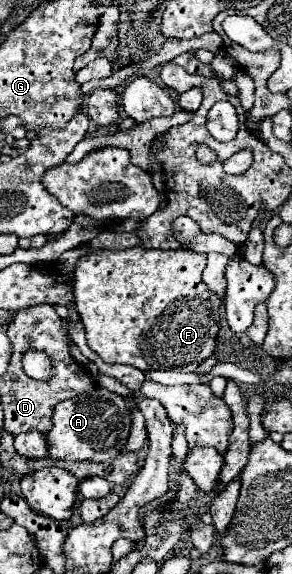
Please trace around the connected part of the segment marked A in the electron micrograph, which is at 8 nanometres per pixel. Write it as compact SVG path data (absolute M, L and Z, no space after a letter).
M104 387L94 389L94 393L82 393L82 397L72 397L54 407L52 429L46 433L48 453L54 459L70 461L108 461L116 457L126 445L130 431L130 411L120 395L110 393Z

